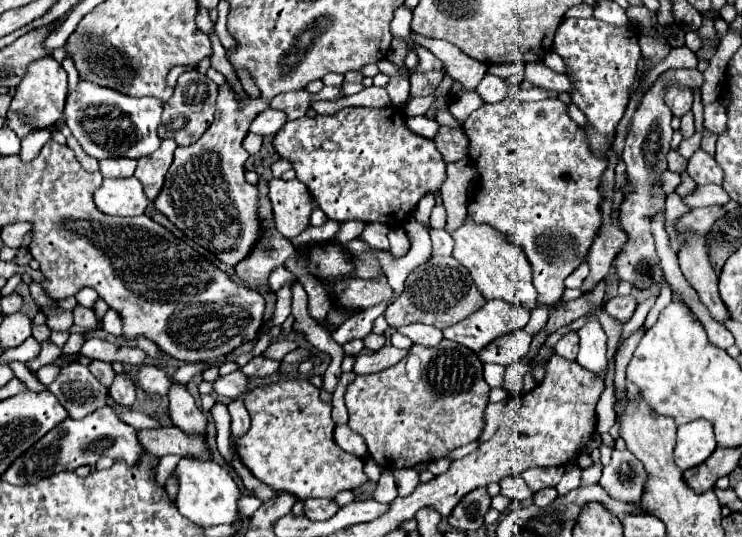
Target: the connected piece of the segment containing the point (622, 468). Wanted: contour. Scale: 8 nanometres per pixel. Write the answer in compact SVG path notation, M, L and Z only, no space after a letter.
M616 450L612 452L612 462L604 468L600 486L606 488L606 492L618 500L626 502L640 502L642 490L646 482L646 470L640 464L632 452Z

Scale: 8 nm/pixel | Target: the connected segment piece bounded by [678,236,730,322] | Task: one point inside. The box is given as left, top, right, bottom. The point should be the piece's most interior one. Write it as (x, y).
(694, 262)

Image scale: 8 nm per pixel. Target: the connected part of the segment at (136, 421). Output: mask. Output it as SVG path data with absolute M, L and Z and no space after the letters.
M132 410L132 412L122 412L120 418L122 418L126 424L132 424L132 426L138 428L138 430L142 430L142 428L160 428L160 422L158 422L158 420L150 418L148 414L136 412L136 410Z

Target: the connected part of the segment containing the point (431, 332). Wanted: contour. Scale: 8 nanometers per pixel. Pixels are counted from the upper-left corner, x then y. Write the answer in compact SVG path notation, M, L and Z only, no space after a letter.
M410 324L404 328L398 328L398 332L408 336L414 344L424 344L424 346L436 346L444 338L438 328L432 328L426 324Z

